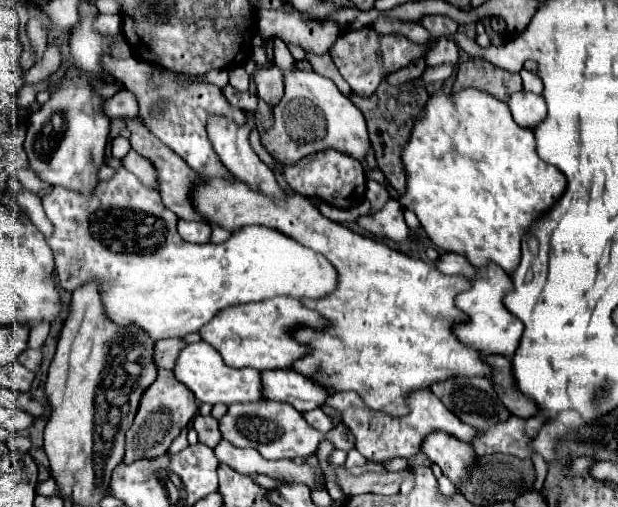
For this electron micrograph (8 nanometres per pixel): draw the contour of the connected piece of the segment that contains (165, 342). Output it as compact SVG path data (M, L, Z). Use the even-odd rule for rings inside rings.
M162 339L156 341L156 349L154 349L154 361L158 361L158 367L162 369L174 369L176 359L180 355L180 351L186 347L188 343L184 339Z

